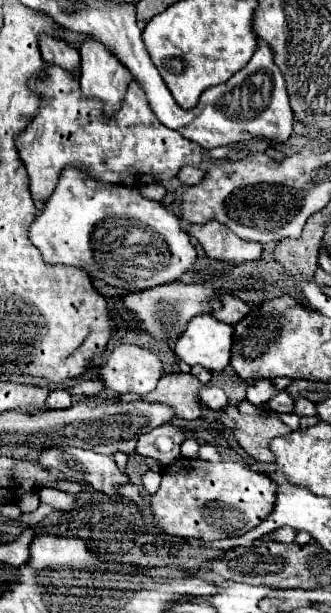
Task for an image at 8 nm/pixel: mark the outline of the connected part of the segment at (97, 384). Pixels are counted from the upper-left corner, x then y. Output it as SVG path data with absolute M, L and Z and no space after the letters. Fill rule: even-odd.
M100 379L95 381L85 380L79 382L76 386L72 388L68 388L67 391L70 395L95 396L105 388L106 386L104 385L104 382Z

